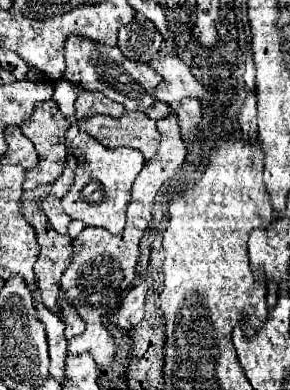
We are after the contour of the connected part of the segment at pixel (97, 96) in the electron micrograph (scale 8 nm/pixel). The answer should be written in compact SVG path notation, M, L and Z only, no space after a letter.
M79 88L75 108L77 108L79 120L91 118L95 114L107 114L107 116L119 118L125 112L123 104L115 104L109 98L105 98L101 92L89 92L89 90L83 90L83 88Z

